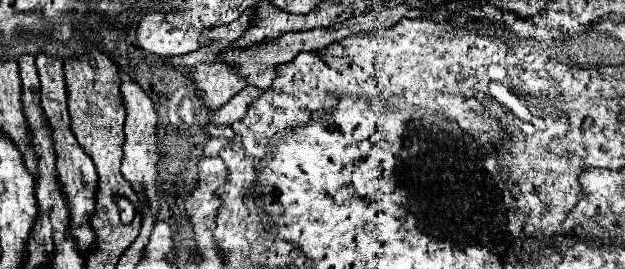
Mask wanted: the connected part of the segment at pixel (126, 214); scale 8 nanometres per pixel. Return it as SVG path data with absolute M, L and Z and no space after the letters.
M116 197L116 203L120 207L120 219L122 219L122 223L130 223L134 219L134 213L136 213L134 205L128 199L122 199L122 197Z

